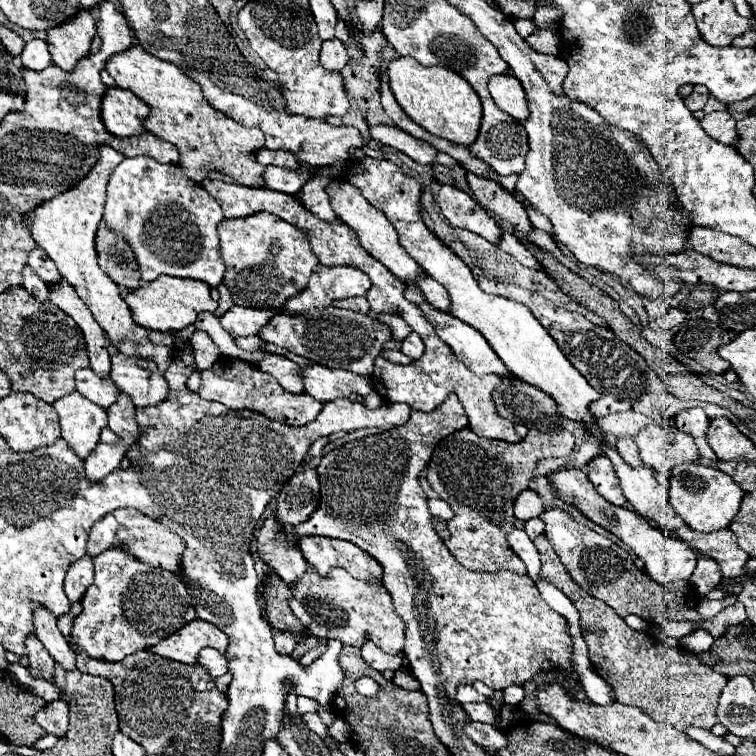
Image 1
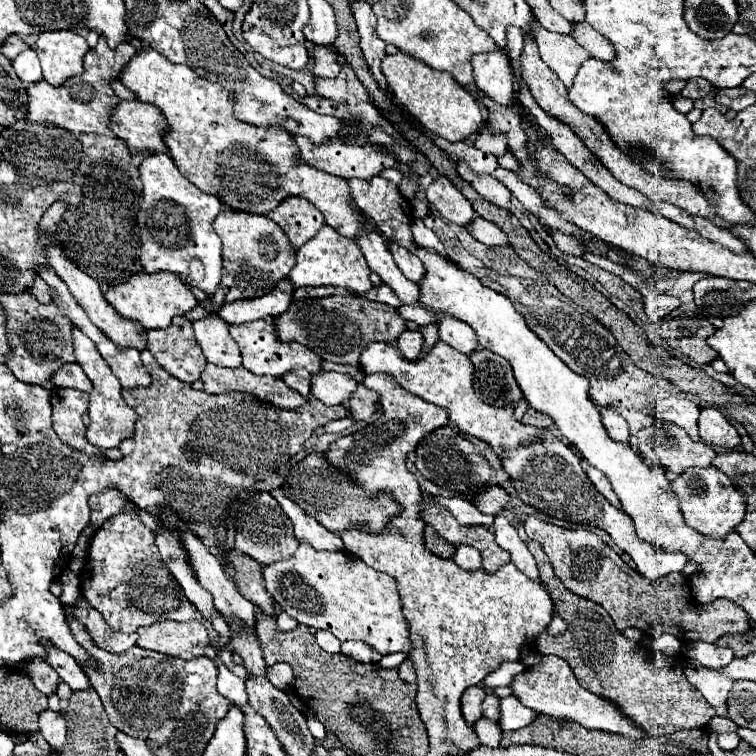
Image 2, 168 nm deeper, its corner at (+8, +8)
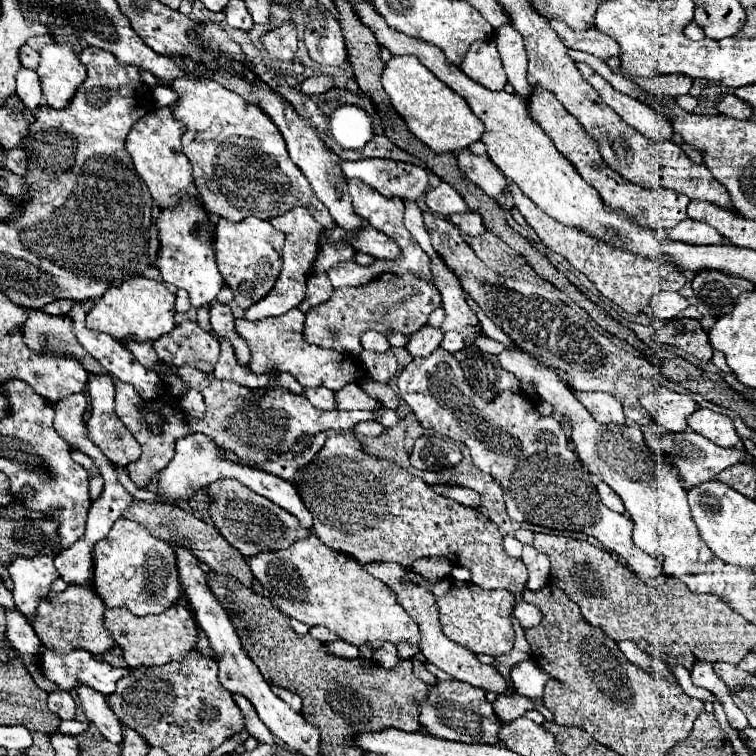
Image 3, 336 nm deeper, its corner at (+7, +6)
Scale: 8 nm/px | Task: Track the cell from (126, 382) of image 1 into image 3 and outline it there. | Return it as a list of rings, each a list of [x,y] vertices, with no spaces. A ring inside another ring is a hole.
[[[75,301],[75,303],[73,303],[73,309],[69,311],[69,319],[73,321],[73,333],[75,333],[75,337],[77,337],[79,343],[87,349],[87,353],[91,353],[115,379],[125,381],[125,383],[131,383],[131,385],[137,389],[137,393],[141,393],[145,399],[151,401],[155,395],[159,397],[159,389],[161,389],[161,379],[159,379],[159,375],[157,375],[155,371],[143,367],[143,365],[135,359],[135,355],[133,355],[121,341],[117,341],[117,339],[113,339],[111,335],[101,333],[101,331],[97,331],[97,329],[89,329],[89,327],[85,325],[85,317],[87,317],[87,311],[83,309],[83,305],[81,305],[79,301]]]

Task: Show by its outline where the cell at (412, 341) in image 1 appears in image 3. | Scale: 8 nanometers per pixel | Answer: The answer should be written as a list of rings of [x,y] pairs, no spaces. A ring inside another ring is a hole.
[[[421,327],[417,333],[411,335],[409,343],[407,343],[407,351],[411,357],[429,357],[441,343],[443,339],[443,331],[435,329],[435,327]]]

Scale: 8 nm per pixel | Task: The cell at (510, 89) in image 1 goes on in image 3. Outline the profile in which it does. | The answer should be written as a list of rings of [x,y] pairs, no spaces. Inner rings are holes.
[[[491,41],[473,43],[465,55],[465,61],[461,63],[461,71],[491,91],[503,91],[507,83],[501,57]]]

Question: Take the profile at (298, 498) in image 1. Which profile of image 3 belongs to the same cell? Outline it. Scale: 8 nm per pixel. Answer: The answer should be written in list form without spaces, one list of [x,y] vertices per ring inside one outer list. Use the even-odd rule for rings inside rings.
[[[351,435],[329,437],[321,451],[315,455],[315,459],[295,473],[293,485],[315,519],[315,535],[335,551],[349,553],[361,563],[393,561],[407,569],[421,557],[439,555],[449,559],[453,565],[467,567],[473,573],[471,581],[483,589],[503,587],[511,589],[515,595],[523,593],[523,587],[527,583],[527,567],[523,565],[523,561],[515,561],[503,551],[503,535],[489,517],[485,517],[479,509],[463,507],[453,499],[443,497],[431,485],[397,467],[395,463],[361,451]]]

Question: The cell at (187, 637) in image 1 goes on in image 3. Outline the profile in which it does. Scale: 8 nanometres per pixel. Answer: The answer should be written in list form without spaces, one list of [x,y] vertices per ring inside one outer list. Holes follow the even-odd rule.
[[[177,603],[173,605],[173,609],[165,609],[165,613],[153,617],[133,617],[127,609],[105,611],[103,617],[105,627],[111,631],[115,643],[123,649],[123,657],[129,667],[181,661],[183,655],[193,651],[199,641],[199,627],[195,623],[195,617],[183,603]]]

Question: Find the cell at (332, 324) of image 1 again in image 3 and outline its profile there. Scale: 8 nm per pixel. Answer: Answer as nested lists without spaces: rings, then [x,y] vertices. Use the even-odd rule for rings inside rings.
[[[377,277],[363,287],[335,289],[327,303],[317,305],[305,313],[305,341],[323,349],[333,349],[341,355],[359,357],[361,335],[365,331],[377,331],[387,337],[393,347],[405,347],[409,337],[421,329],[431,311],[441,307],[441,295],[437,287],[417,281],[417,277]]]

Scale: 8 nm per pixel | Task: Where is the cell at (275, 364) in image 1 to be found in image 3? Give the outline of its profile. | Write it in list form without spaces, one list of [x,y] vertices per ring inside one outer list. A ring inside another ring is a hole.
[[[317,387],[317,389],[305,389],[305,397],[315,405],[317,409],[335,409],[333,405],[333,391],[327,387]]]

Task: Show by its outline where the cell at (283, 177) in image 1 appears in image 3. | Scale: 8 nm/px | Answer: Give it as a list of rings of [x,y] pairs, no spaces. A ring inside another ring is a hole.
[[[377,157],[359,161],[341,159],[341,169],[347,179],[357,177],[385,197],[401,197],[411,201],[417,201],[425,193],[429,179],[427,169],[419,165]]]

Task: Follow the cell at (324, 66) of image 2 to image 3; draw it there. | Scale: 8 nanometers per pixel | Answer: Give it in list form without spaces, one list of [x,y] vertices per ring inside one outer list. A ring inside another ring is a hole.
[[[313,75],[313,77],[307,77],[303,83],[301,83],[301,91],[307,93],[307,95],[317,95],[317,93],[325,93],[333,87],[333,77],[331,75]]]

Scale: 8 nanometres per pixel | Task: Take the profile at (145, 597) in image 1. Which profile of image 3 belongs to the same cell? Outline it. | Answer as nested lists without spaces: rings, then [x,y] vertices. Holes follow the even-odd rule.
[[[119,517],[109,535],[95,543],[93,589],[107,609],[125,607],[137,617],[163,613],[181,597],[173,549],[167,541],[153,537],[137,521]]]

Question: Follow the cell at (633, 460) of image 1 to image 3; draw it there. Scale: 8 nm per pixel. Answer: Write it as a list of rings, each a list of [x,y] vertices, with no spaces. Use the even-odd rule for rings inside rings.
[[[575,393],[583,405],[589,409],[589,413],[599,421],[599,423],[615,423],[615,425],[623,425],[625,423],[625,415],[623,415],[623,407],[621,403],[605,393]]]

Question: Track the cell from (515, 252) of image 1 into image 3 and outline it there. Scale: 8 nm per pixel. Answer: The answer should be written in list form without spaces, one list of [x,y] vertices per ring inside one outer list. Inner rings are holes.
[[[469,211],[469,213],[463,213],[463,215],[453,215],[451,217],[451,223],[455,223],[463,233],[467,233],[469,237],[481,237],[487,229],[483,227],[483,219],[481,215]]]

